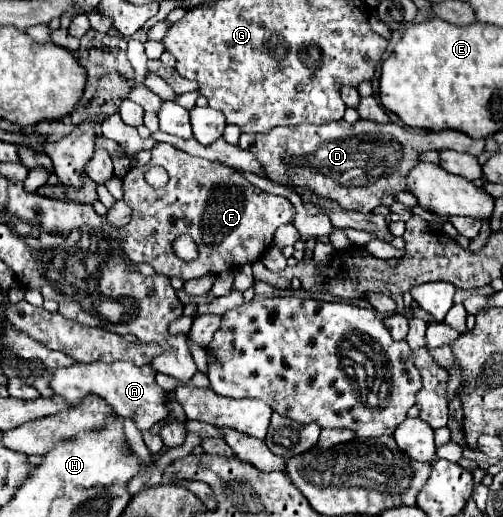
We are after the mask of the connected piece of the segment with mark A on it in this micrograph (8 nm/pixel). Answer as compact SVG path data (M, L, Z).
M93 361L93 363L73 363L69 367L59 369L53 375L51 381L51 391L53 395L63 397L69 405L77 405L85 395L93 393L105 399L119 417L131 417L137 421L137 427L141 431L151 429L155 423L163 421L167 415L165 409L165 391L155 385L155 369L151 365L131 365L129 361L115 361L115 363L103 363L103 361Z

